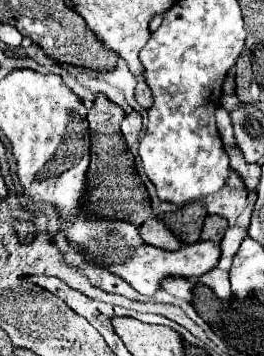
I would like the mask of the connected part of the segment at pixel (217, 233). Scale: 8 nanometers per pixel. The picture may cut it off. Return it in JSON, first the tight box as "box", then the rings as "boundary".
{"box":[201,215,229,245],"boundary":[[[209,215],[209,217],[205,219],[201,239],[205,239],[205,241],[209,239],[209,241],[213,241],[215,245],[219,245],[227,229],[229,229],[229,225],[227,225],[225,219],[221,219],[221,217],[217,217],[217,215]]]}

